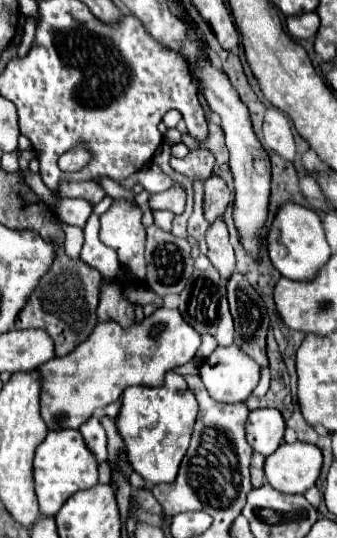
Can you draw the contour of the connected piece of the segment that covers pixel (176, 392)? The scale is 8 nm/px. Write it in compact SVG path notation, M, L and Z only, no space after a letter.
M167 371L163 387L127 387L123 391L123 403L115 425L125 441L131 467L151 485L171 483L177 477L179 463L187 453L193 425L197 419L199 403L185 379Z

